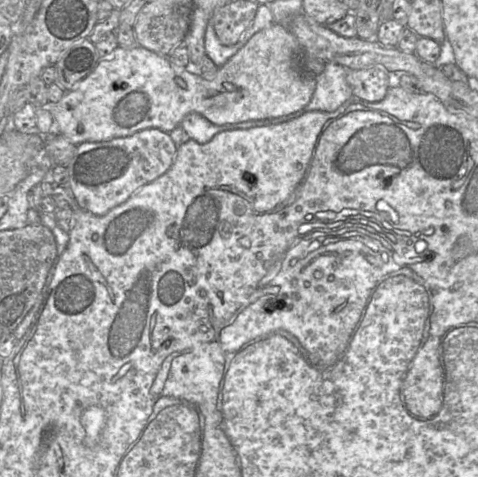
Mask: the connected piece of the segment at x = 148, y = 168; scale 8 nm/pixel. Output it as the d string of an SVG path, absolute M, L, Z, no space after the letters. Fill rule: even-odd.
M158 128L140 130L130 136L114 138L103 142L83 142L76 145L76 151L67 165L69 187L78 206L95 215L104 215L114 207L127 201L135 191L153 182L172 166L178 146L169 133Z

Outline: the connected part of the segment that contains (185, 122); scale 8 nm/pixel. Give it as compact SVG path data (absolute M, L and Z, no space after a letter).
M190 113L184 117L180 126L185 130L189 139L193 139L199 144L205 144L209 142L216 134L222 131L234 130L234 129L249 129L249 128L254 128L254 127L259 127L259 126L276 125L276 124L270 124L270 123L266 124L265 121L267 120L249 120L249 121L240 122L237 124L218 126L218 125L211 123L208 119L206 119L204 116L198 113Z

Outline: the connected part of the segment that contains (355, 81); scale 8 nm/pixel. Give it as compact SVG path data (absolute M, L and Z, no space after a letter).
M370 67L370 68L364 68L364 69L348 69L347 82L352 89L352 94L353 94L352 99L361 99L367 102L379 102L382 99L384 99L387 92L389 91L388 73L395 73L395 72L386 72L381 67Z

